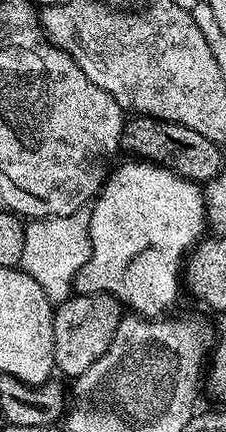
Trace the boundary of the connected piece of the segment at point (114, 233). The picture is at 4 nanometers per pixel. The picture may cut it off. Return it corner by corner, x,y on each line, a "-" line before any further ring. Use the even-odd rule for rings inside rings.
130,159
127,165
113,170
98,191
90,209
90,258
74,277
79,294
101,291
111,293
135,314
153,319
178,297
178,272
183,272
182,256
203,240
208,229
208,202
195,182
159,167
153,161

